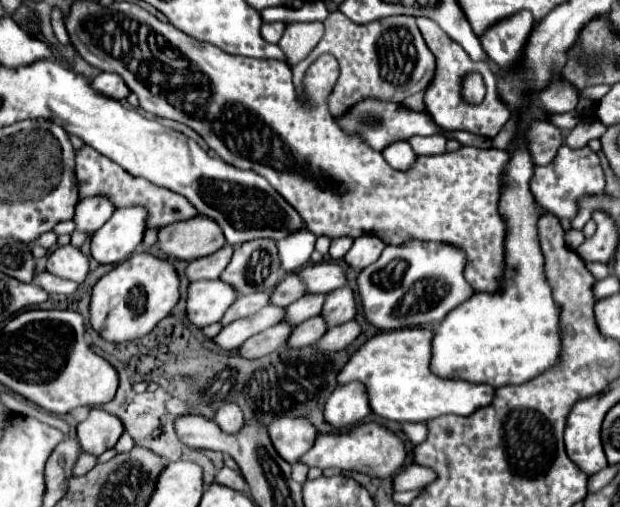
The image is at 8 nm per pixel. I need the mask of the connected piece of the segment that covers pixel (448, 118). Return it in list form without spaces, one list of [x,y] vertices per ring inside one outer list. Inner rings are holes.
[[[418,17],[416,25],[418,25],[418,29],[420,29],[420,33],[422,33],[428,49],[436,57],[436,73],[434,73],[434,79],[430,81],[430,85],[426,87],[426,93],[424,93],[424,107],[426,107],[426,111],[434,117],[436,125],[440,125],[442,129],[450,129],[450,131],[462,129],[462,131],[476,133],[476,135],[490,137],[490,139],[496,137],[498,131],[504,127],[504,123],[510,117],[510,107],[500,99],[498,87],[496,87],[496,79],[490,73],[490,69],[486,67],[486,63],[474,63],[474,61],[470,61],[470,57],[466,55],[466,51],[462,49],[462,45],[454,43],[438,27],[436,21],[432,21],[428,17]],[[468,73],[480,73],[484,77],[484,83],[486,83],[486,97],[478,105],[468,103],[468,101],[462,99],[462,79]]]

